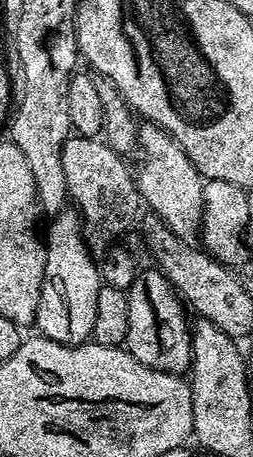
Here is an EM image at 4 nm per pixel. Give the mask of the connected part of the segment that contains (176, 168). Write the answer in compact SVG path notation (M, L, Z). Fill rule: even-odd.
M145 121L140 124L138 144L140 152L143 151L149 157L149 163L143 164L135 173L142 202L161 217L183 243L200 248L202 211L205 209L204 178L181 145L165 129L153 122Z

